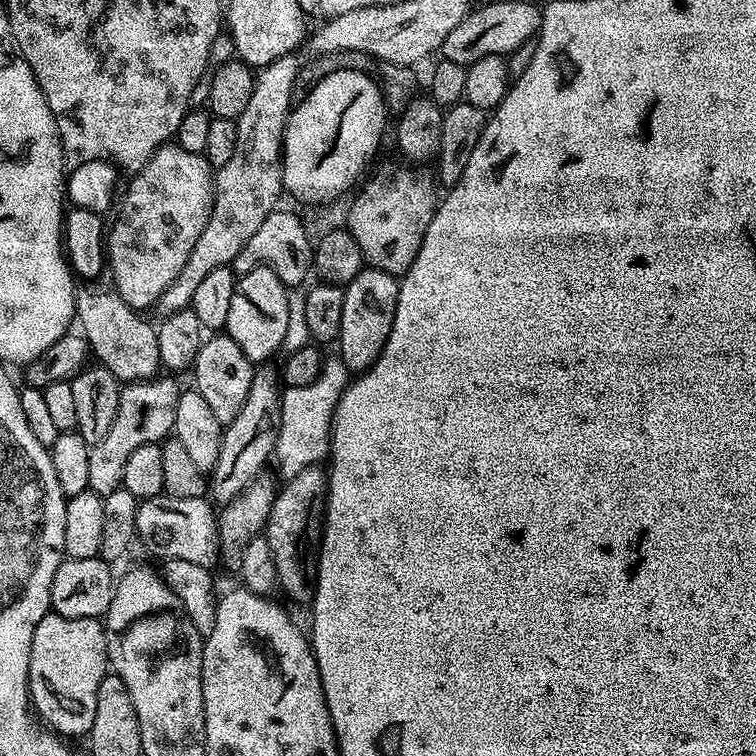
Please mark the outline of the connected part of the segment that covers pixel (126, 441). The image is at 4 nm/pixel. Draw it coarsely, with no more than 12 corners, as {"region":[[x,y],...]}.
{"region":[[168,374],[121,387],[91,445],[89,489],[122,487],[138,446],[173,435],[182,388]]}

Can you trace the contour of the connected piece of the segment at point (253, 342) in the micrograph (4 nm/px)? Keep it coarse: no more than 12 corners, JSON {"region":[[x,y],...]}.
{"region":[[274,270],[237,279],[226,335],[265,362],[288,336],[288,292]]}

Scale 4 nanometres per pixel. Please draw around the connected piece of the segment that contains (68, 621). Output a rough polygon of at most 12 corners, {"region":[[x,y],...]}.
{"region":[[44,616],[28,667],[35,715],[94,726],[110,672],[99,619]]}

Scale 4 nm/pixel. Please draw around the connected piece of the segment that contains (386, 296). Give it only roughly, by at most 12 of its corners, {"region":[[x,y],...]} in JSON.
{"region":[[371,266],[344,288],[338,356],[367,372],[394,326],[400,280]]}

